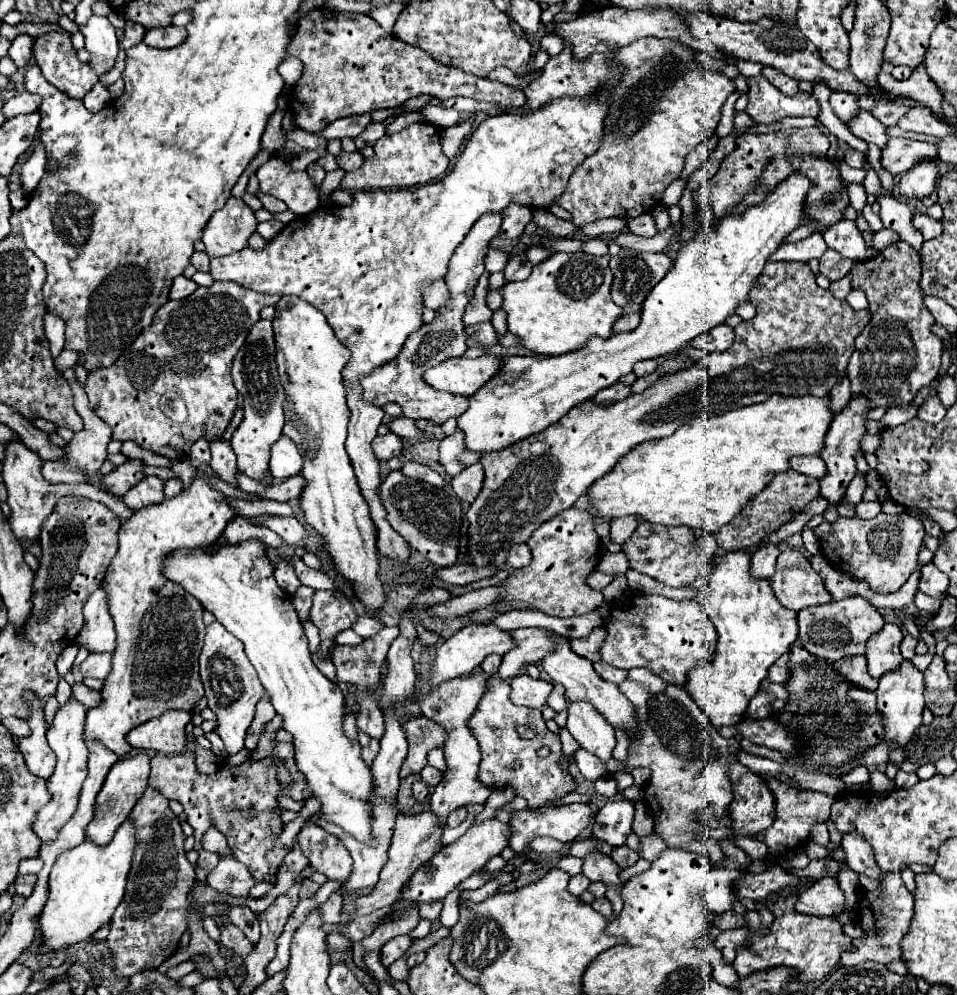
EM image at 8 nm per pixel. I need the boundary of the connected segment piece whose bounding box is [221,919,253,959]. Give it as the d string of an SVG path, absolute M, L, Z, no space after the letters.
M227 919L223 921L225 921L225 927L221 929L221 945L235 951L239 959L245 959L253 951L253 945L245 939L245 935L235 925L231 925Z

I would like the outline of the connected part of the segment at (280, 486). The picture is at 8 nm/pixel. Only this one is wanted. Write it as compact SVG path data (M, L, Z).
M237 473L237 481L239 481L239 489L243 489L245 493L257 495L261 499L269 499L269 501L289 501L289 499L299 499L301 491L303 491L303 477L295 475L287 481L281 481L277 485L265 485L265 483L257 483L253 479L249 479L243 473Z

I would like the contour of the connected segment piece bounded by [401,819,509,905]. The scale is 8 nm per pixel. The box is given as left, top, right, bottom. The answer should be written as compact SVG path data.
M489 819L469 827L461 839L443 847L439 855L435 855L435 859L429 859L429 863L423 863L423 867L419 867L415 875L411 875L411 883L407 885L407 891L403 891L401 899L413 905L445 899L445 895L453 891L461 881L465 881L473 871L485 867L489 857L499 855L501 849L507 847L507 835L509 835L509 827L505 821L499 821L499 819Z

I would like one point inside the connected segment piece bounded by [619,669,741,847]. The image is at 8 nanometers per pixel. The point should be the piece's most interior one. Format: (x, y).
(689, 763)

